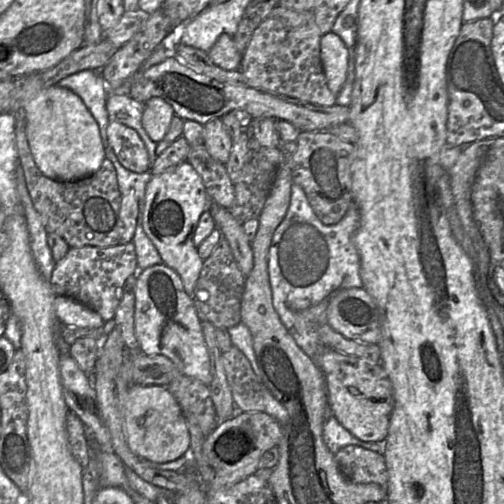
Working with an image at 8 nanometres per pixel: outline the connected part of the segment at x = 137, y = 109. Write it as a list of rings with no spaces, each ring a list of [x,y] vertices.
[[[109,94],[106,110],[110,122],[118,122],[133,128],[142,139],[150,160],[150,170],[156,160],[157,143],[152,141],[142,126],[144,103],[132,99],[128,95]]]

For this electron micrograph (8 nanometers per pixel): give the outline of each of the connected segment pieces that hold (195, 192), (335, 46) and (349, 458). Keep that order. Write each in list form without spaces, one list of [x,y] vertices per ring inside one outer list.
[[[188,161],[159,175],[153,175],[146,187],[143,229],[163,263],[179,274],[185,292],[192,298],[203,265],[203,259],[198,254],[193,236],[201,214],[211,202],[201,176]]]
[[[334,32],[321,37],[321,60],[327,84],[334,95],[338,95],[347,79],[349,53],[343,40]]]
[[[348,445],[335,454],[342,474],[354,483],[374,483],[387,489],[389,474],[383,454]]]

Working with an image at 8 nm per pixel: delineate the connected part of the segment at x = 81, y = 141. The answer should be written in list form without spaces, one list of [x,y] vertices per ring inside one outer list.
[[[53,85],[41,90],[24,106],[23,112],[32,155],[45,176],[70,182],[89,177],[98,171],[106,158],[99,126],[77,94]]]

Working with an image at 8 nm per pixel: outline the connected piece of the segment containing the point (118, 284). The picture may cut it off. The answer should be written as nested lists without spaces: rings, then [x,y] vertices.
[[[133,243],[109,247],[71,247],[66,255],[55,263],[50,284],[56,295],[70,297],[90,307],[106,322],[114,318],[123,285],[136,269],[137,259]]]

